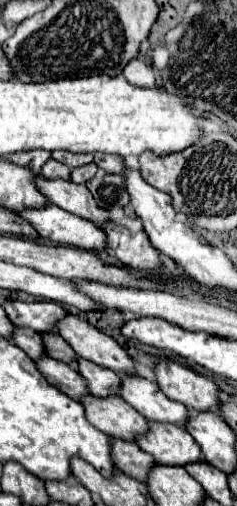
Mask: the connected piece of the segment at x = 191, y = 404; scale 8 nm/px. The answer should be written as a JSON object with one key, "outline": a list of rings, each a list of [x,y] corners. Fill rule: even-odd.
{"outline":[[[159,360],[153,368],[159,388],[175,402],[185,404],[189,410],[203,412],[203,410],[217,410],[219,398],[217,398],[217,386],[193,372],[191,368],[185,368],[173,360]]]}

